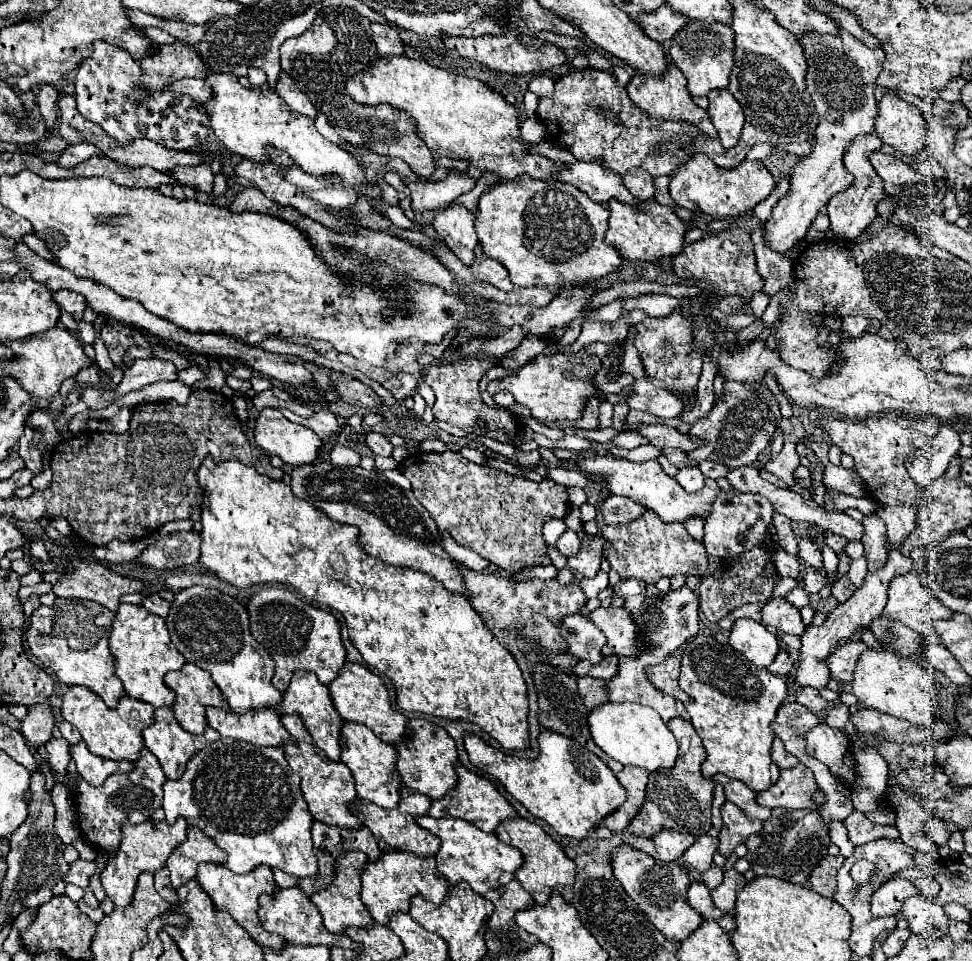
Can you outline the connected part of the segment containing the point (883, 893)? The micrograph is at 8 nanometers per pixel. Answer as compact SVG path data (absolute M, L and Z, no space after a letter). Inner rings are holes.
M889 880L871 896L871 914L875 918L895 916L901 908L901 900L915 894L919 894L919 890L909 880Z

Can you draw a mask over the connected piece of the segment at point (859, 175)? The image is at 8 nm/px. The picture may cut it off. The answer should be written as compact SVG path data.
M875 134L857 136L857 140L853 140L853 144L847 148L847 152L843 156L843 164L855 176L855 182L849 190L835 194L829 200L827 212L829 212L829 220L831 220L829 230L845 240L855 240L861 236L861 230L865 230L865 226L869 226L869 222L873 222L873 218L877 216L877 210L875 210L877 202L881 200L881 196L885 196L883 186L881 186L881 178L877 176L877 172L873 170L873 166L869 164L869 158L867 158L869 152L879 150L882 145L882 141Z

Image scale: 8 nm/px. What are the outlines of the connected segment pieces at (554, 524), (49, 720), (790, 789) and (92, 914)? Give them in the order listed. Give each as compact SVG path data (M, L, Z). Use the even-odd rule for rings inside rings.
M547 518L547 522L543 524L543 536L545 536L545 542L549 546L555 546L557 538L567 530L565 526L565 518Z
M49 702L35 704L33 708L29 708L29 712L21 724L21 732L31 742L31 746L37 748L39 744L45 744L53 736L55 726L57 726L57 720L55 720L51 704Z
M797 764L793 768L785 768L779 774L779 780L767 788L765 792L757 794L757 804L767 808L813 808L817 806L811 802L811 794L817 790L815 778L811 768L805 764Z
M80 900L78 902L79 909L86 914L94 923L98 924L102 918L104 917L104 912L100 907L97 908L91 908L83 902L83 900Z

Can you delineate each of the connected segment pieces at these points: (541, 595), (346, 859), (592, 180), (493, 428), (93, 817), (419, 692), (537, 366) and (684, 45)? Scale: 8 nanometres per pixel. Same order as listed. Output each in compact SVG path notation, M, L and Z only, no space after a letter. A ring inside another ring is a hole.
M461 568L463 576L465 576L465 584L469 590L469 600L473 604L473 608L487 618L487 614L493 616L493 630L505 630L505 628L517 628L521 630L527 638L539 642L545 648L553 648L553 650L563 650L565 642L559 634L559 626L563 616L575 614L581 610L583 602L585 602L585 594L581 590L581 586L565 586L559 584L557 580L545 580L545 586L521 586L521 582L515 580L503 580L491 574L479 574L475 570L469 568ZM531 608L539 618L531 618Z
M347 852L347 854L339 856L333 884L327 890L321 890L321 892L311 896L313 904L319 908L319 912L323 916L323 924L329 932L345 934L347 926L369 926L373 922L373 918L369 916L369 910L363 906L361 894L359 894L359 890L361 890L361 872L365 870L367 862L369 860L363 852Z
M587 162L567 164L561 172L557 172L555 178L577 186L599 204L607 204L611 198L617 198L625 204L637 204L637 200L623 186L623 178L601 164L587 164Z
M467 358L467 360L457 360L453 364L447 364L447 366L429 366L429 368L425 368L423 374L425 374L425 382L433 388L435 398L437 398L433 404L433 416L437 420L449 422L451 426L459 426L469 432L487 434L489 438L505 444L517 432L515 418L507 410L493 410L491 406L487 406L481 400L481 394L479 394L479 380L485 376L485 370L491 366L493 366L493 362L489 358ZM477 418L483 418L487 422L485 428L479 428L479 430L475 428ZM501 430L507 432L509 436L499 436Z
M143 748L141 758L133 764L133 770L129 774L113 774L99 788L81 780L75 794L75 804L77 804L77 822L81 826L83 836L93 846L101 846L103 850L117 850L117 844L121 842L121 828L129 824L141 824L149 820L157 808L161 808L163 800L161 788L165 780L167 778L161 770L157 756L151 754L147 748Z
M211 458L197 470L203 490L201 504L201 556L199 564L219 580L249 588L257 584L281 584L293 588L315 604L343 614L353 646L363 660L383 674L391 674L397 704L405 712L421 712L443 718L461 718L479 724L507 750L525 750L527 732L527 688L515 658L501 646L499 638L485 628L481 616L461 594L449 592L439 580L419 570L389 566L357 546L357 528L337 524L317 512L307 500L297 500L285 482L275 482L239 460L215 464Z
M587 350L571 352L571 354L539 354L537 358L529 360L515 372L507 372L507 376L489 382L489 394L495 396L497 392L511 392L517 404L523 404L531 410L539 422L555 422L555 420L577 420L585 402L595 396L595 388L587 382L587 376L593 376L599 370L601 362L595 354Z
M689 20L683 30L679 30L669 46L669 56L675 66L685 74L687 88L693 96L707 96L715 88L727 88L729 74L733 70L733 28L721 22Z

